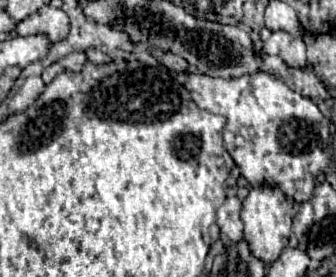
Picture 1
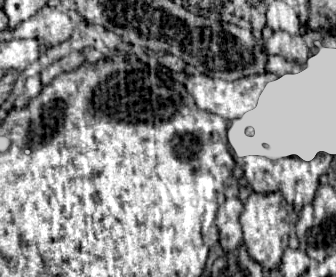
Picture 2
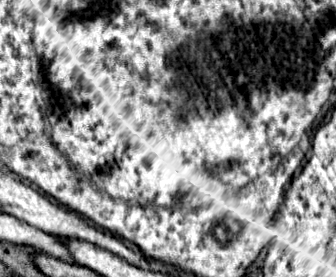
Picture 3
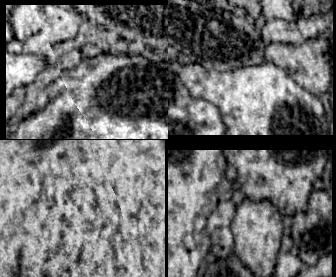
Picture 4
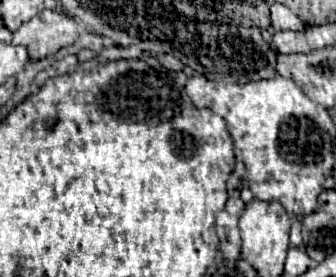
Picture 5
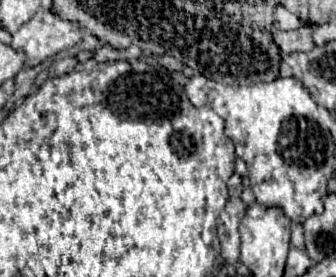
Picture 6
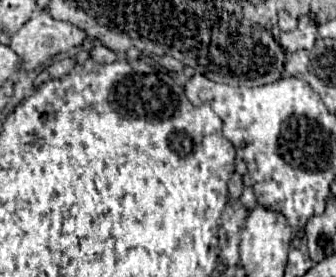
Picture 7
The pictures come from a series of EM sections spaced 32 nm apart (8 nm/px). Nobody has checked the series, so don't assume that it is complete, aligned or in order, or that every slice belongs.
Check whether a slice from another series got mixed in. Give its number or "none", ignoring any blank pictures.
3

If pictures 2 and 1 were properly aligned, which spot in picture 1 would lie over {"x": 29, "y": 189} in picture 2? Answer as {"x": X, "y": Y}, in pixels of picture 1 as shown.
{"x": 29, "y": 189}

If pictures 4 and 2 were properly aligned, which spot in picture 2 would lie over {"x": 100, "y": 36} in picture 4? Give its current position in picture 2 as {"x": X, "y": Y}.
{"x": 98, "y": 40}

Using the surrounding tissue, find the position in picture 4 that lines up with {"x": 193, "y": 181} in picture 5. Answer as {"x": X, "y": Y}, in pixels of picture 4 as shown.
{"x": 185, "y": 184}

